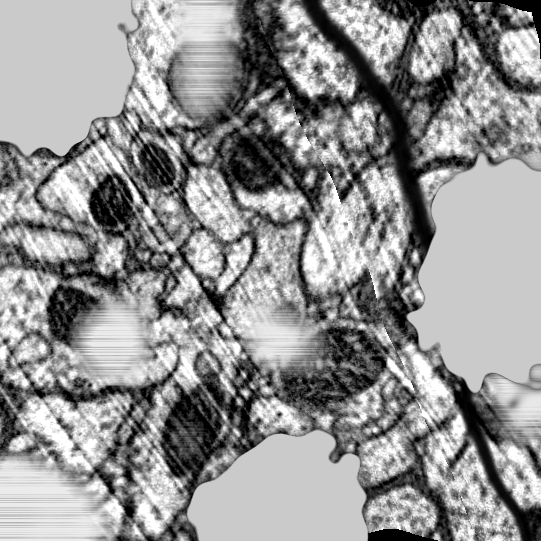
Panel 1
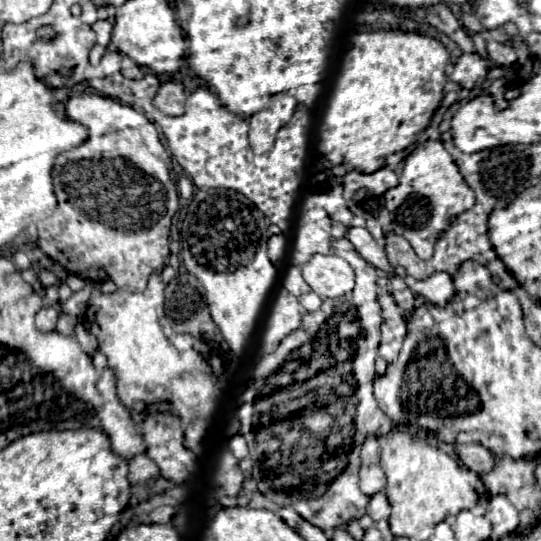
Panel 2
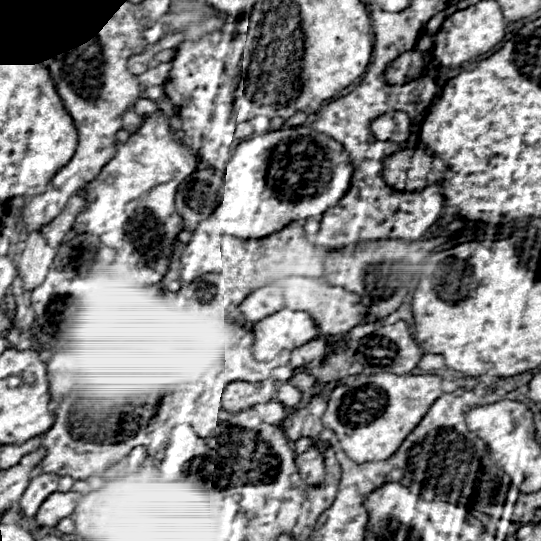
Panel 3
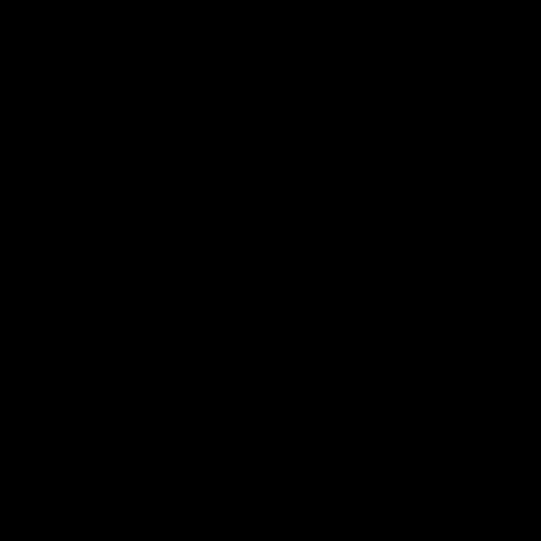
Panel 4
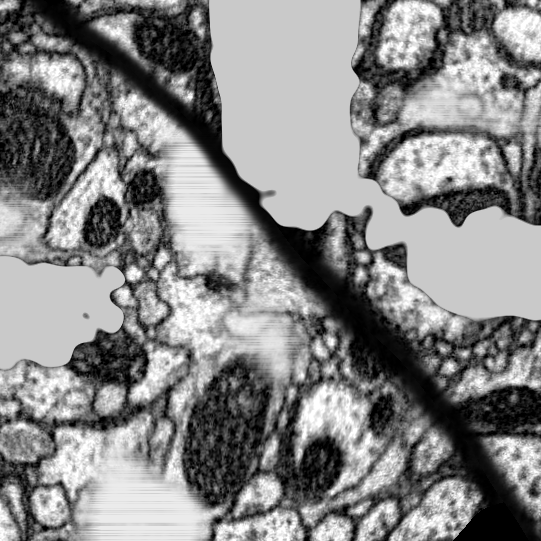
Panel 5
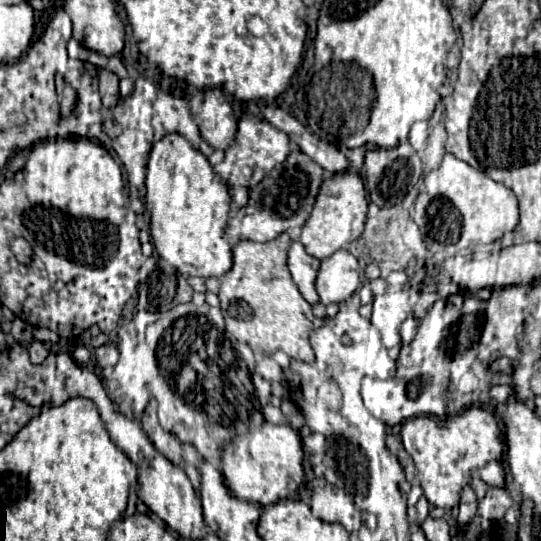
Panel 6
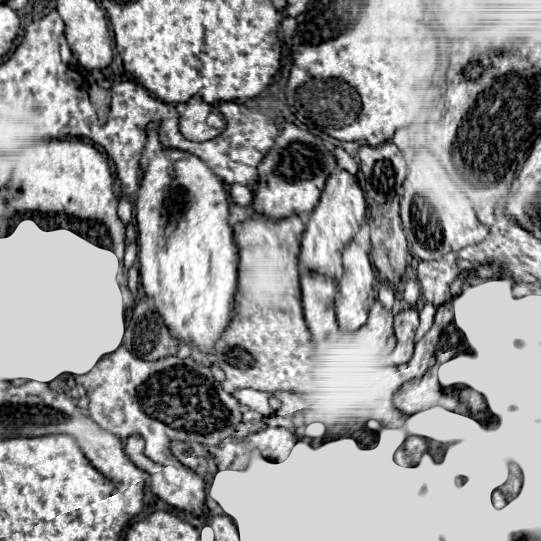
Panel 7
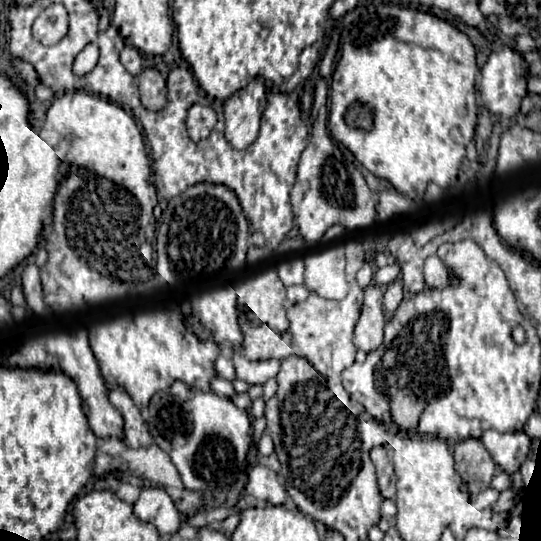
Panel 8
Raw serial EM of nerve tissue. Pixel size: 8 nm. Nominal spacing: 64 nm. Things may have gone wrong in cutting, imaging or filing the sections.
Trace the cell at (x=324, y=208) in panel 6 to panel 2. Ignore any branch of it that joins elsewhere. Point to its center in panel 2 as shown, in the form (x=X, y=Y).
(x=309, y=237)

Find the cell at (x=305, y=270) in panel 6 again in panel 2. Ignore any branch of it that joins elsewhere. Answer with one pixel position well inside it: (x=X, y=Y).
(x=294, y=283)

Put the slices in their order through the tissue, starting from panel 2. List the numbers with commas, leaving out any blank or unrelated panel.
2, 8, 3, 5, 7, 1, 6

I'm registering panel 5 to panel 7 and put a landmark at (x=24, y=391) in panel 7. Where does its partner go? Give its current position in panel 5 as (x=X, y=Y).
(x=488, y=379)

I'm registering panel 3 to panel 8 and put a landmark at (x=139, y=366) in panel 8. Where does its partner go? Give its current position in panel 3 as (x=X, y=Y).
(x=110, y=212)

